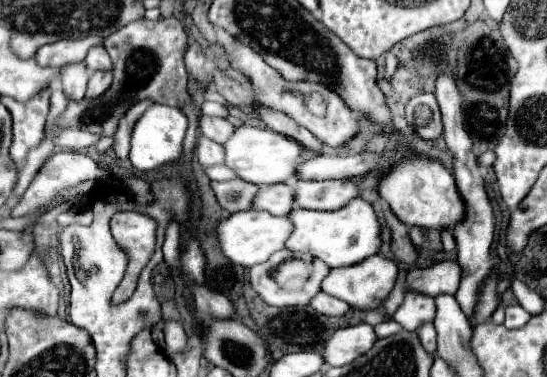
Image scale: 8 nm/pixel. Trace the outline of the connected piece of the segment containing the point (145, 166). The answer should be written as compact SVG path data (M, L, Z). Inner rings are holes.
M153 103L141 115L141 119L133 127L133 133L131 133L131 151L129 151L131 165L137 171L145 173L145 171L153 171L153 169L157 169L161 165L167 165L171 161L177 161L181 157L181 145L183 145L185 131L187 131L187 117L183 115L181 109Z

